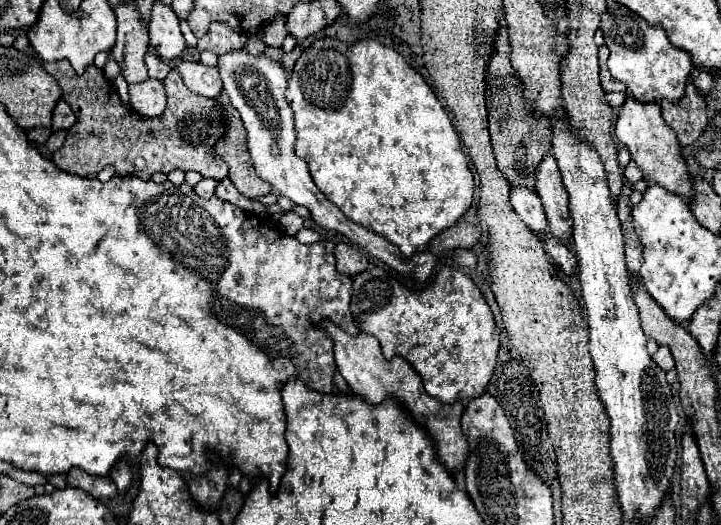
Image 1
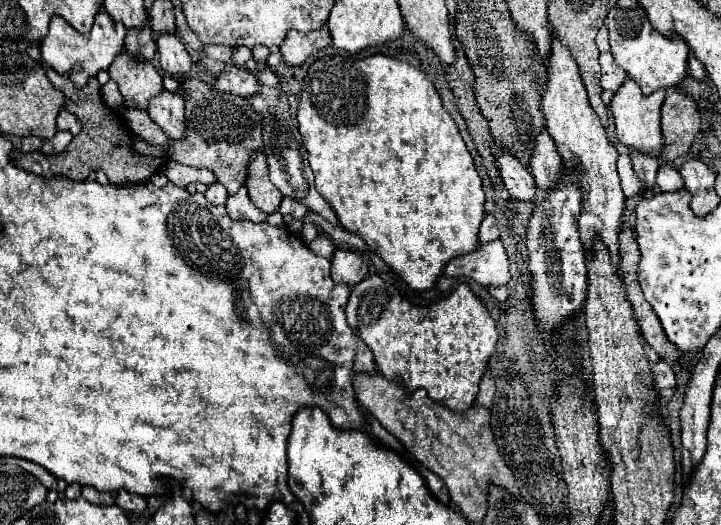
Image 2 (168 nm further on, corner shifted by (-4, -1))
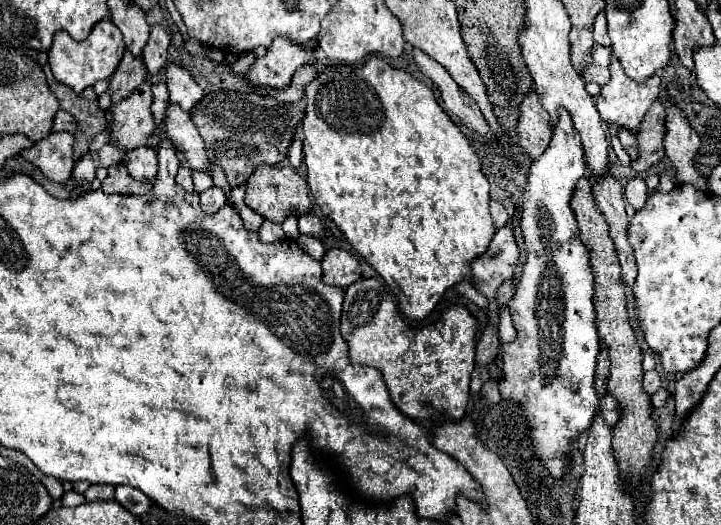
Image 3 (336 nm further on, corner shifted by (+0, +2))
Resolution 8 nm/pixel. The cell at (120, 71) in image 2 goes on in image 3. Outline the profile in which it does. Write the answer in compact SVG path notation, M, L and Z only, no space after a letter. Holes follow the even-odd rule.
M147 78L129 98L115 104L111 110L113 120L109 124L109 144L135 150L147 144L149 134L153 132L155 124L151 120L151 80Z

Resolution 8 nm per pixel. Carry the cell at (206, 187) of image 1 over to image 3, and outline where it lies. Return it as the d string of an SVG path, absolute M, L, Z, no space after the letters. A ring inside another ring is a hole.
M211 186L209 190L201 192L199 194L201 198L201 208L207 212L207 214L215 214L219 208L225 206L227 198L225 198L225 192L219 188L219 186Z

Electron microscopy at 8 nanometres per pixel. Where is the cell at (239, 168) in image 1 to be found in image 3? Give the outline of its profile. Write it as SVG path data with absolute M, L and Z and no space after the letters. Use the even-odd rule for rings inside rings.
M267 164L259 166L253 176L247 180L247 194L245 194L245 204L255 210L257 214L261 214L263 218L281 224L287 216L291 216L293 212L305 214L313 210L311 198L309 198L309 186L307 180L301 178L301 174L291 168L289 164L279 166L279 168L269 168Z

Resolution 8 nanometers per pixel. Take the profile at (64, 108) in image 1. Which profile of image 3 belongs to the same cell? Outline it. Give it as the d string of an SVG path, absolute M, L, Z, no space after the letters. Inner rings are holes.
M63 110L57 112L53 122L53 132L75 132L75 118Z

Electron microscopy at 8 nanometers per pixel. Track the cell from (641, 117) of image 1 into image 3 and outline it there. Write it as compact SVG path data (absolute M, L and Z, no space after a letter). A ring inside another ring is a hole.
M613 56L611 58L611 64L609 64L609 70L611 70L611 80L607 84L601 86L601 94L597 98L597 110L601 114L601 118L605 122L613 122L621 128L627 128L631 132L637 132L639 130L639 124L645 116L645 112L649 110L649 106L659 98L659 92L661 92L661 78L657 74L653 74L647 82L639 84L635 80L631 80L625 72L623 72L623 66L621 62Z

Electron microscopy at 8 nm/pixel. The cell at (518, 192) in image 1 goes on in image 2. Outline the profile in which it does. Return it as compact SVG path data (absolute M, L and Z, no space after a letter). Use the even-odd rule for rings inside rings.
M495 147L493 153L497 157L499 173L511 197L523 203L537 203L537 187L535 187L533 175L507 151L501 151L499 147Z

